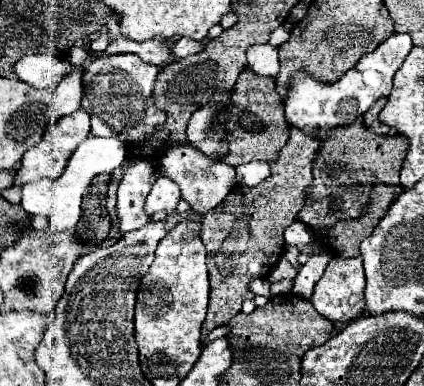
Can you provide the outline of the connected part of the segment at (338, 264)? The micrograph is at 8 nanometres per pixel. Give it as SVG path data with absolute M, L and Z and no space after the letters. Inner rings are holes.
M334 256L326 266L324 276L318 280L310 302L330 322L348 324L348 322L352 322L364 314L364 308L366 308L364 286L366 286L366 278L364 278L364 268L362 268L362 258L360 256L358 258Z

